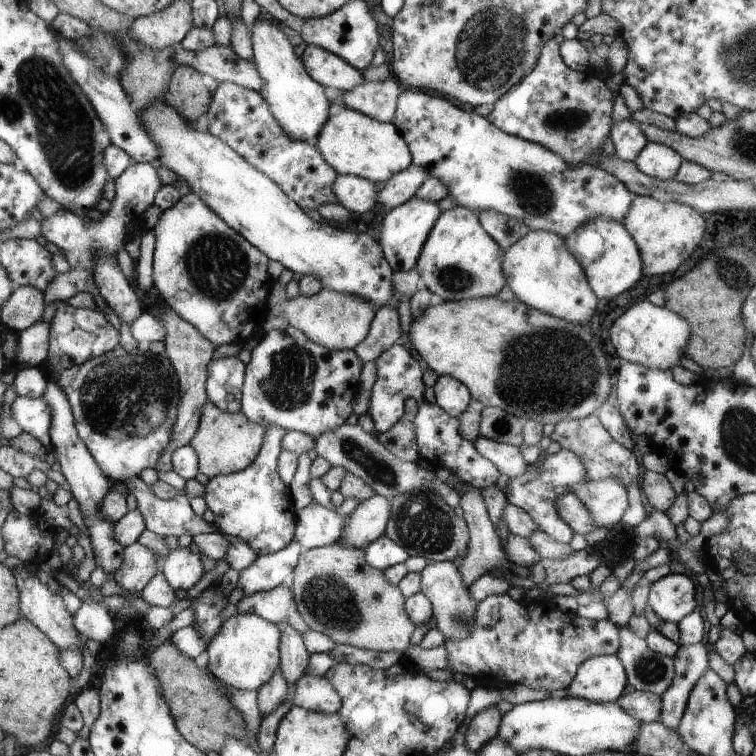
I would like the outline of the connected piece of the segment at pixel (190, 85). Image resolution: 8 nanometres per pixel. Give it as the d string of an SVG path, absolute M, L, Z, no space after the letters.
M178 66L170 79L164 94L164 102L172 104L190 122L206 116L213 102L208 91L206 78L190 66Z

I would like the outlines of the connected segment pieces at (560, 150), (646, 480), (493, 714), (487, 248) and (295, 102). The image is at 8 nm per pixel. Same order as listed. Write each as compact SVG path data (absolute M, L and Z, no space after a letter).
M554 38L547 41L537 68L497 101L489 120L511 136L540 144L557 153L566 165L600 167L602 144L612 126L612 92L590 70L570 69Z
M646 470L639 488L646 497L648 509L655 508L665 513L677 499L677 494L665 474Z
M492 706L488 710L478 712L466 730L466 746L472 752L478 752L480 748L484 747L484 744L488 744L490 740L498 737L501 722L502 714L499 712L498 706Z
M454 207L452 210L442 213L437 220L429 233L429 238L426 239L415 269L422 278L422 286L433 292L439 300L460 301L462 299L496 297L508 283L502 272L504 255L505 251L502 250L501 245L485 232L485 228L480 222L480 216L476 212Z
M263 12L256 20L251 36L252 58L260 72L260 78L264 80L259 93L270 104L270 112L290 138L316 142L326 120L333 118L342 109L330 104L330 100L324 94L325 85L315 81L302 58L294 54L295 46L292 46L292 42L288 40L286 32L280 28L278 21Z

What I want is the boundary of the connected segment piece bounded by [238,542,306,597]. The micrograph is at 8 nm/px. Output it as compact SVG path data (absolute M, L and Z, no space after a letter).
M292 542L279 552L259 556L252 567L240 573L238 587L244 591L244 597L261 591L267 592L289 582L305 548Z

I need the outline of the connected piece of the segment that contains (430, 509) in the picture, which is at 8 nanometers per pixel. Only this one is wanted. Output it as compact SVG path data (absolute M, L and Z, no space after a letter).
M422 488L398 494L390 499L390 502L391 516L384 534L389 536L392 542L402 546L409 556L423 556L428 562L431 560L454 562L456 558L466 554L469 527L463 517L458 517L454 509L440 498L440 494Z

